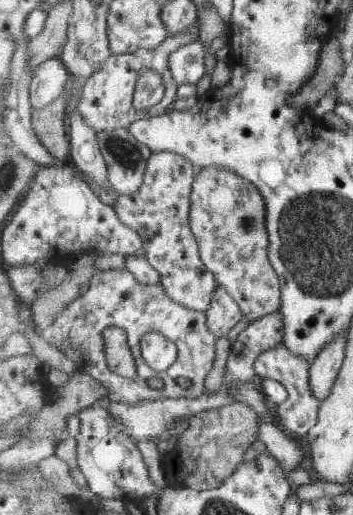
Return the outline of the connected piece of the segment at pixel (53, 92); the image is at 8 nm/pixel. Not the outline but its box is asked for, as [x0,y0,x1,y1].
[30,58,73,110]

